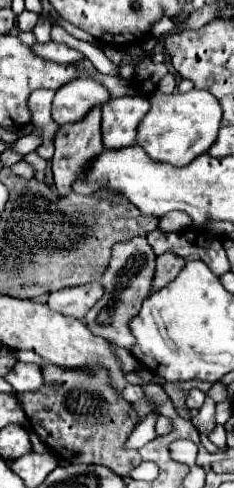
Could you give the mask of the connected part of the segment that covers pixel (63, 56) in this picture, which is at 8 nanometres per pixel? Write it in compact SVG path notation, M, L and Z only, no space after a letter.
M48 42L48 44L34 44L32 50L38 56L44 56L46 60L54 60L60 64L70 64L70 62L78 62L84 58L82 52L68 48L66 44L58 44L58 42Z

